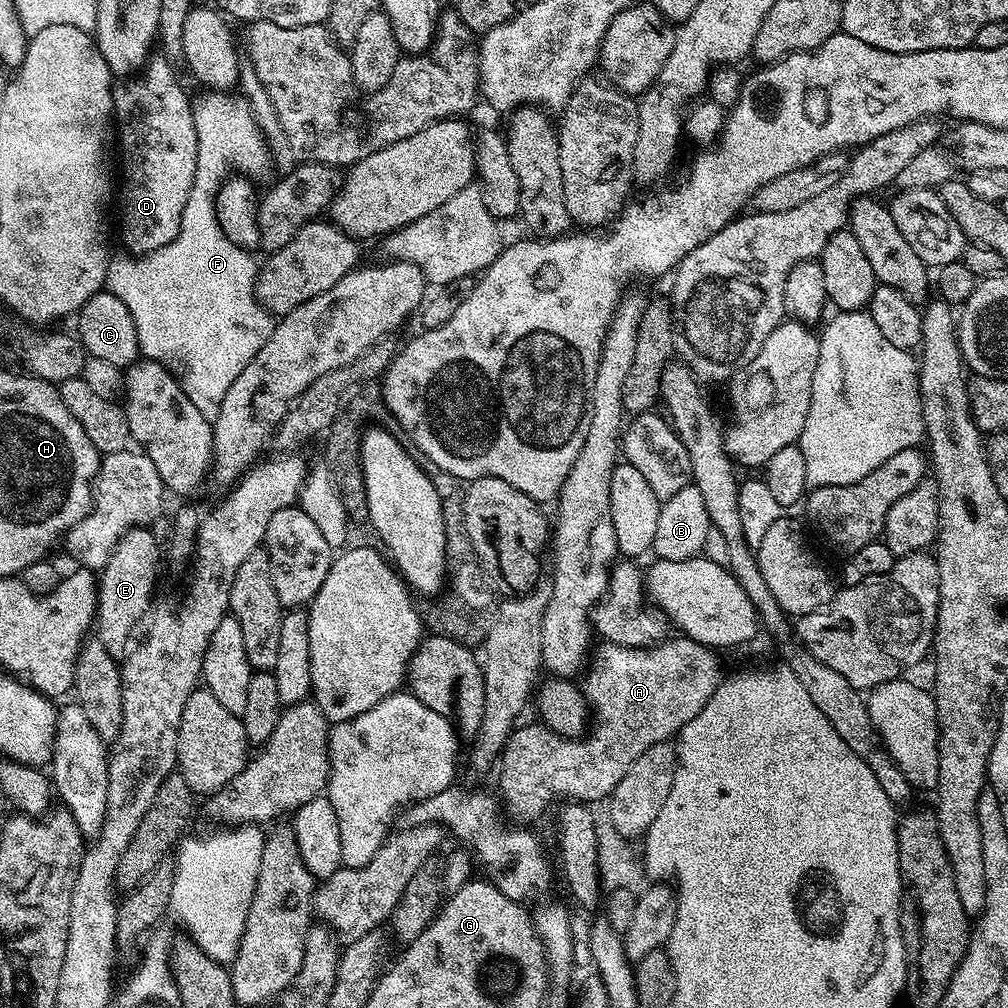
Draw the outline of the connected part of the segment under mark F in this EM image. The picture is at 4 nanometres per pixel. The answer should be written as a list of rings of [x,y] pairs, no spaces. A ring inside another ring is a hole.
[[[226,92],[203,94],[192,105],[195,132],[198,134],[198,164],[195,166],[194,186],[182,212],[179,232],[174,242],[146,256],[133,258],[124,254],[121,260],[113,259],[108,266],[106,288],[122,298],[126,310],[130,310],[130,318],[134,318],[134,326],[138,330],[140,356],[167,366],[184,387],[186,398],[198,406],[202,418],[215,422],[218,410],[222,410],[222,398],[226,398],[226,390],[234,386],[234,378],[242,374],[254,354],[266,346],[274,327],[272,313],[256,300],[257,261],[252,261],[248,257],[251,255],[231,242],[221,229],[216,212],[216,194],[231,174],[245,172],[255,176],[262,173],[268,152],[260,125],[256,123],[248,102],[240,98],[236,100]]]

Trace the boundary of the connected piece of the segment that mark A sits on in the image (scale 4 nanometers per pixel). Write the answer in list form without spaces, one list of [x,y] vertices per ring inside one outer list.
[[[665,638],[659,644],[653,644],[651,648],[627,648],[626,646],[618,646],[617,644],[610,644],[607,642],[601,643],[600,649],[595,649],[594,655],[590,660],[590,667],[587,669],[588,677],[582,684],[582,693],[594,713],[594,723],[591,725],[590,731],[583,739],[568,739],[559,736],[559,734],[546,730],[544,724],[534,722],[534,724],[521,723],[519,726],[512,729],[512,733],[508,735],[508,741],[500,754],[498,761],[498,773],[500,772],[500,792],[498,791],[498,800],[502,805],[503,811],[508,812],[513,816],[515,823],[520,826],[531,825],[531,820],[536,820],[548,808],[548,799],[551,798],[552,792],[556,796],[564,796],[569,801],[579,802],[593,802],[592,800],[607,801],[611,792],[614,790],[618,782],[622,781],[626,772],[630,770],[630,766],[634,765],[646,750],[659,743],[666,743],[673,738],[679,736],[680,731],[686,726],[686,722],[690,722],[690,718],[694,718],[694,714],[698,714],[698,710],[702,710],[702,706],[706,706],[706,702],[710,702],[710,698],[714,694],[714,690],[718,690],[718,686],[722,682],[722,675],[720,676],[720,660],[713,649],[706,645],[700,645],[694,640],[687,638],[679,638],[680,640],[672,640],[673,638]]]

